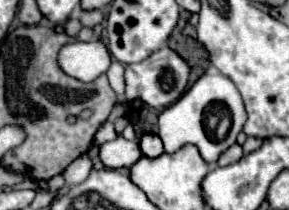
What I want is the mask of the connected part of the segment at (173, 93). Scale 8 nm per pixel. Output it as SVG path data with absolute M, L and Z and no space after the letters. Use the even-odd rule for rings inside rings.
M162 47L148 59L126 65L126 99L142 99L154 109L164 109L180 99L188 83L188 73L190 67L178 53L170 47ZM168 67L174 77L174 85L170 91L164 91L160 87L160 77Z

